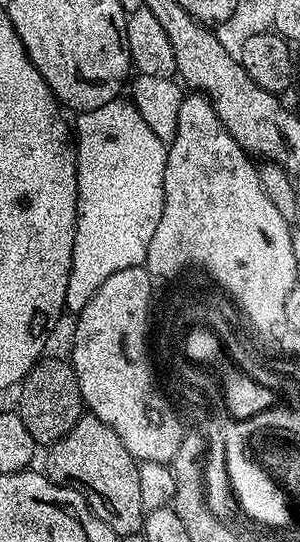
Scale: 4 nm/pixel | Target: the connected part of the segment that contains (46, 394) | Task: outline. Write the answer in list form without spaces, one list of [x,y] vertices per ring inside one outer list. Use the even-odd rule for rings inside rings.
[[[43,357],[23,376],[17,386],[17,392],[17,412],[21,423],[25,423],[25,431],[29,431],[29,435],[39,447],[50,447],[53,442],[61,440],[85,412],[79,380],[70,360]]]

